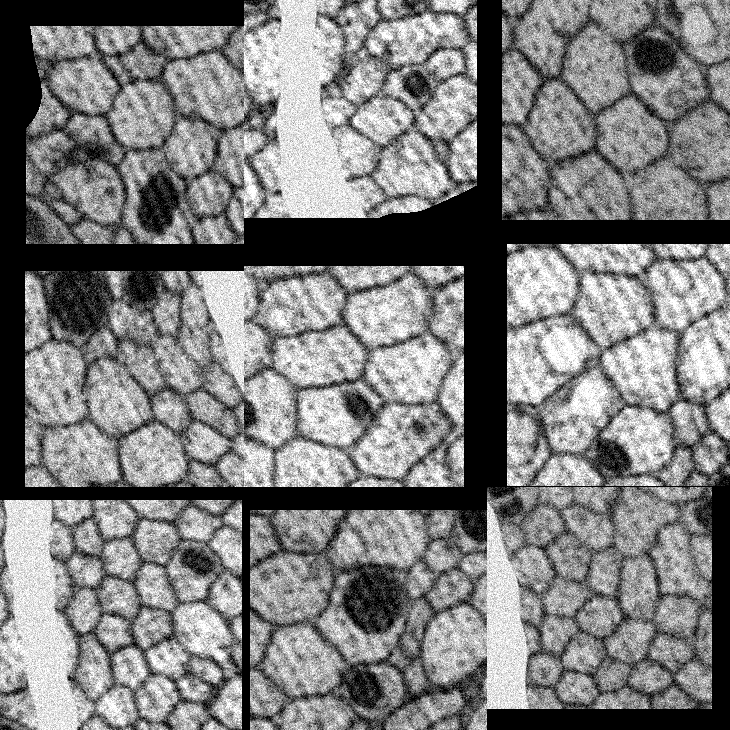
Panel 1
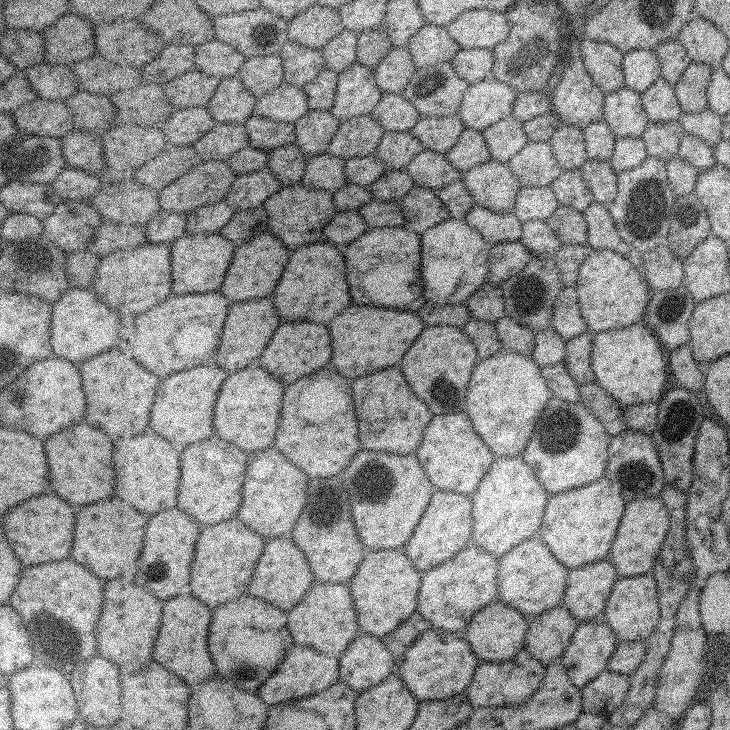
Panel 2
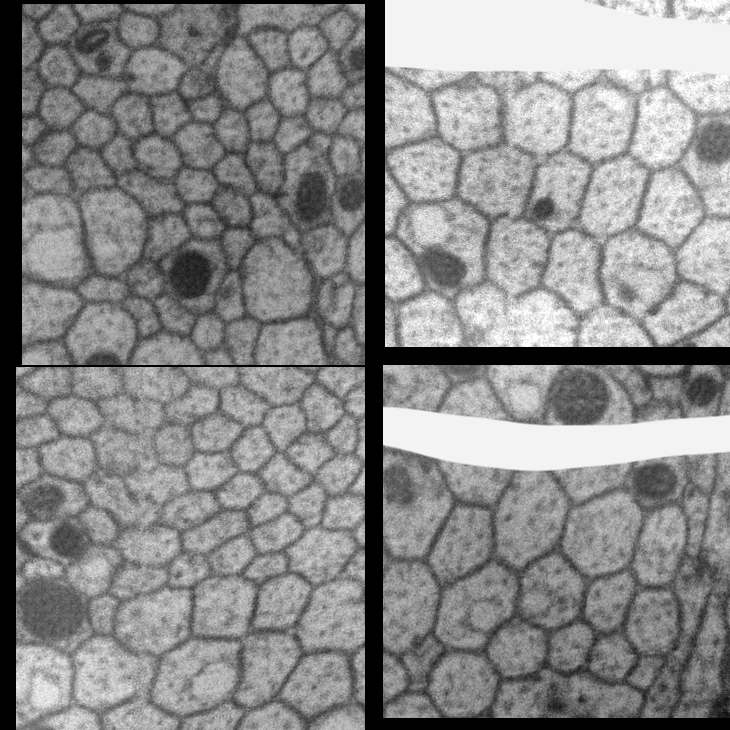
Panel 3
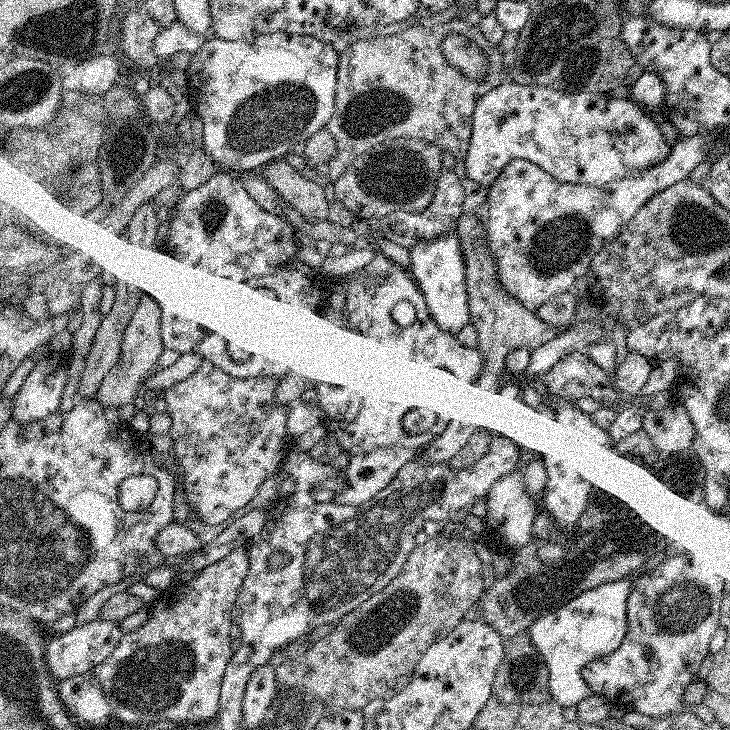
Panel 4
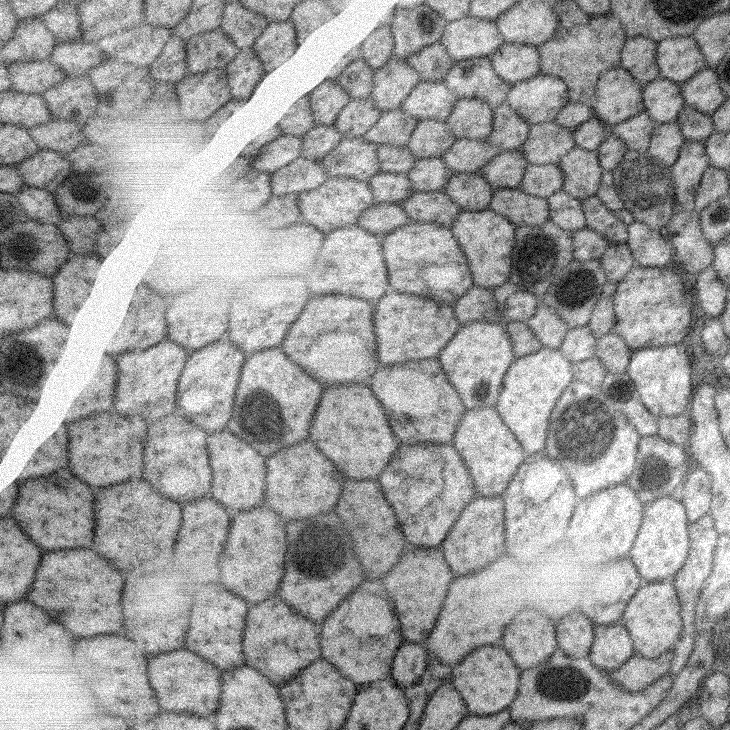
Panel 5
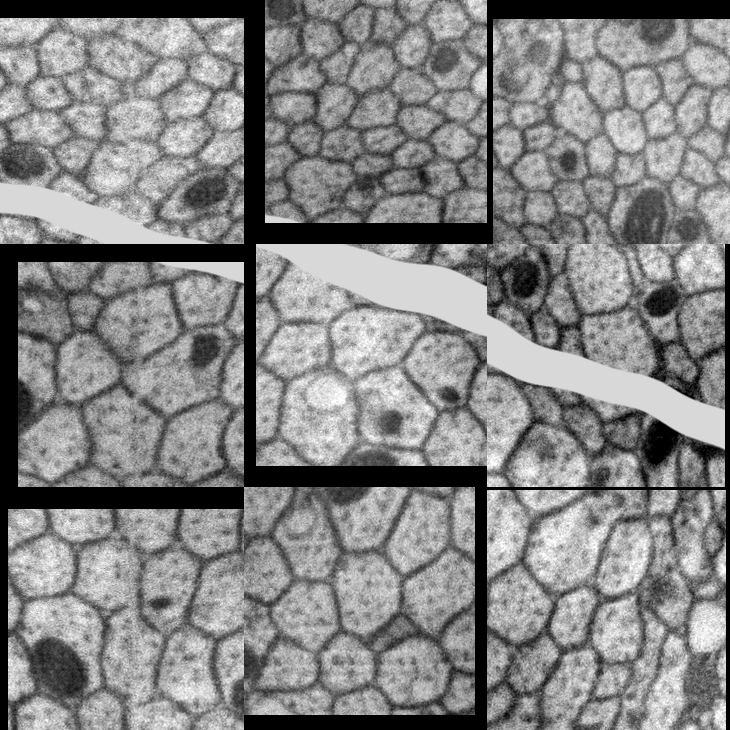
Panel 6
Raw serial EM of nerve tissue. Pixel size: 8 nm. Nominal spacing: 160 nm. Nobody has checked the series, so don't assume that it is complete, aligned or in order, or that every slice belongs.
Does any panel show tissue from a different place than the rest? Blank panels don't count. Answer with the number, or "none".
4

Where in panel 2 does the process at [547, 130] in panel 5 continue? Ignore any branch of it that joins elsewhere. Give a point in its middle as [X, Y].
[507, 139]

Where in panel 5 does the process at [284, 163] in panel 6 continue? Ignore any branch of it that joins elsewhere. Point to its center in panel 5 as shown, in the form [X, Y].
[303, 174]

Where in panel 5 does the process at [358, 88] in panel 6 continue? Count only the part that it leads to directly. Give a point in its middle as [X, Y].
[394, 83]

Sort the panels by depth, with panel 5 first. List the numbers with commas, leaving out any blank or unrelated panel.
5, 1, 3, 2, 6

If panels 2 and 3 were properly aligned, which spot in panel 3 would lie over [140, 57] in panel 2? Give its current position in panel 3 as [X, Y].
[155, 403]

